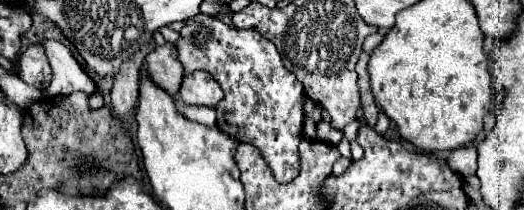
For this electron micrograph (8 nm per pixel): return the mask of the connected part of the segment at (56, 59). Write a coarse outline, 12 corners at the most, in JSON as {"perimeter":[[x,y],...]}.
{"perimeter":[[43,39],[53,69],[45,97],[97,91],[63,43]]}

